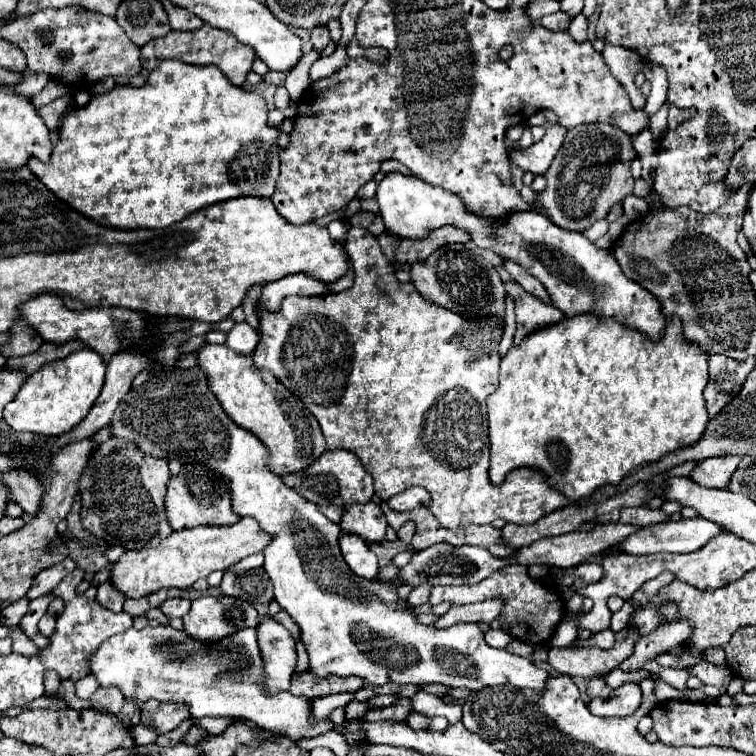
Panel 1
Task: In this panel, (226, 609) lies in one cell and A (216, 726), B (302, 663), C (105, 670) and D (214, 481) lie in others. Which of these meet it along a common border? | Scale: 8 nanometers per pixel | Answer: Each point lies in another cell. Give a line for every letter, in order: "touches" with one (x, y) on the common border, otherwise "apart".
A: apart
B: apart
C: touches (218, 639)
D: apart

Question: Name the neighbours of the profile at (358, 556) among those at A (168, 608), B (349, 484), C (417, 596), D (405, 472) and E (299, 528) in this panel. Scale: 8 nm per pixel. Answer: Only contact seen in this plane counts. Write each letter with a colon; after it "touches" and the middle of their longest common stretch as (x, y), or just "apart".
A: apart
B: apart
C: apart
D: apart
E: touches (348, 564)

